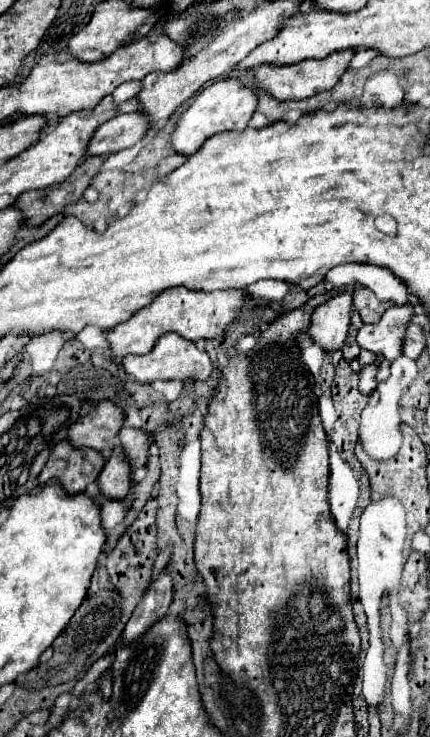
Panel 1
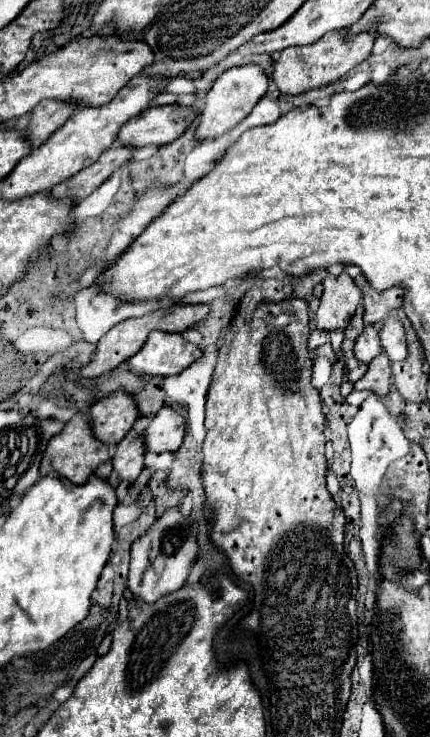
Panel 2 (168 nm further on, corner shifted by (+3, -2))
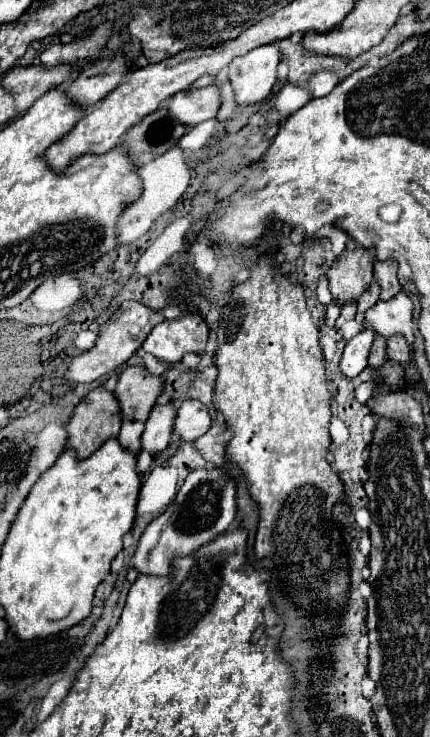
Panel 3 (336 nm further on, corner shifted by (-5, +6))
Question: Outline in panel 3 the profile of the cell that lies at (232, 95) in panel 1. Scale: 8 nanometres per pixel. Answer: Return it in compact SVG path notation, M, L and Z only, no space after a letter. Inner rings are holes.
M271 43L231 61L229 83L235 91L237 105L245 107L267 99L277 81L279 59L279 49Z

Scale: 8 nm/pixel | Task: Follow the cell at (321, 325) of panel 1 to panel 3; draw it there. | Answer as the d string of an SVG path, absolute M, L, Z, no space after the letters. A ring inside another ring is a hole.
M357 247L353 251L343 251L327 271L329 289L337 305L357 301L363 295L363 291L373 283L373 263L375 253L367 249Z

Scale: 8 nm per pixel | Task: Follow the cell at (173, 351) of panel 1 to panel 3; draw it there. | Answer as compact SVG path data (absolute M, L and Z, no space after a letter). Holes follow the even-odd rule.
M185 311L183 317L179 317L179 319L167 319L167 321L155 325L143 343L143 351L155 355L159 361L177 363L187 353L201 355L207 345L207 337L209 337L209 327L205 325L205 321L195 311Z

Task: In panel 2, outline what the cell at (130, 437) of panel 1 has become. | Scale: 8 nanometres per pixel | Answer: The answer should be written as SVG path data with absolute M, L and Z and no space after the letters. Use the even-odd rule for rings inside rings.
M171 407L159 409L155 419L145 429L147 451L177 451L185 437L185 417Z

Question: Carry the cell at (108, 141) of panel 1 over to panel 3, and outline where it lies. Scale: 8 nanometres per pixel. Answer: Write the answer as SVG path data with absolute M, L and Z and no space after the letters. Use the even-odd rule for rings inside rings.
M207 85L193 91L181 91L167 99L167 111L173 121L179 121L187 129L215 117L221 97L215 85Z

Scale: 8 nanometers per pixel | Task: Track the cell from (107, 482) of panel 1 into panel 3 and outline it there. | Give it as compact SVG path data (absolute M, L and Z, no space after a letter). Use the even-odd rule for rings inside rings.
M171 403L155 405L149 413L145 431L141 435L141 451L147 451L151 455L159 455L161 451L165 451L165 447L169 445L173 419L175 419L175 409Z

